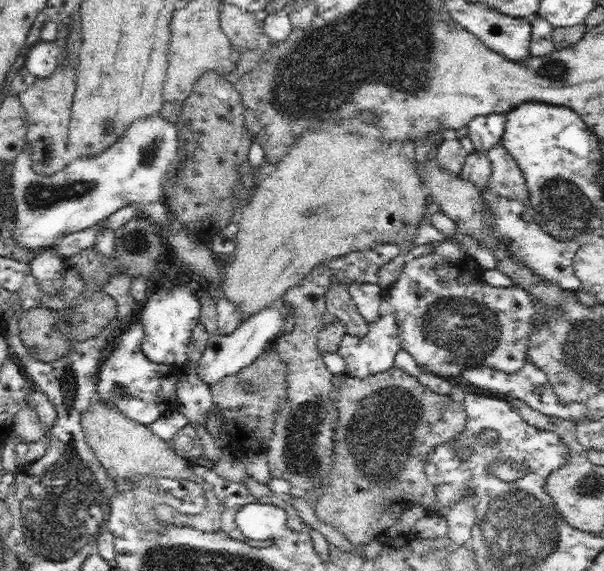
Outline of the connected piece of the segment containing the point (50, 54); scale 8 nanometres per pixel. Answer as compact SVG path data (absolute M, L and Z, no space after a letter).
M39 41L29 49L24 66L36 79L49 78L59 64L61 48L57 41Z

